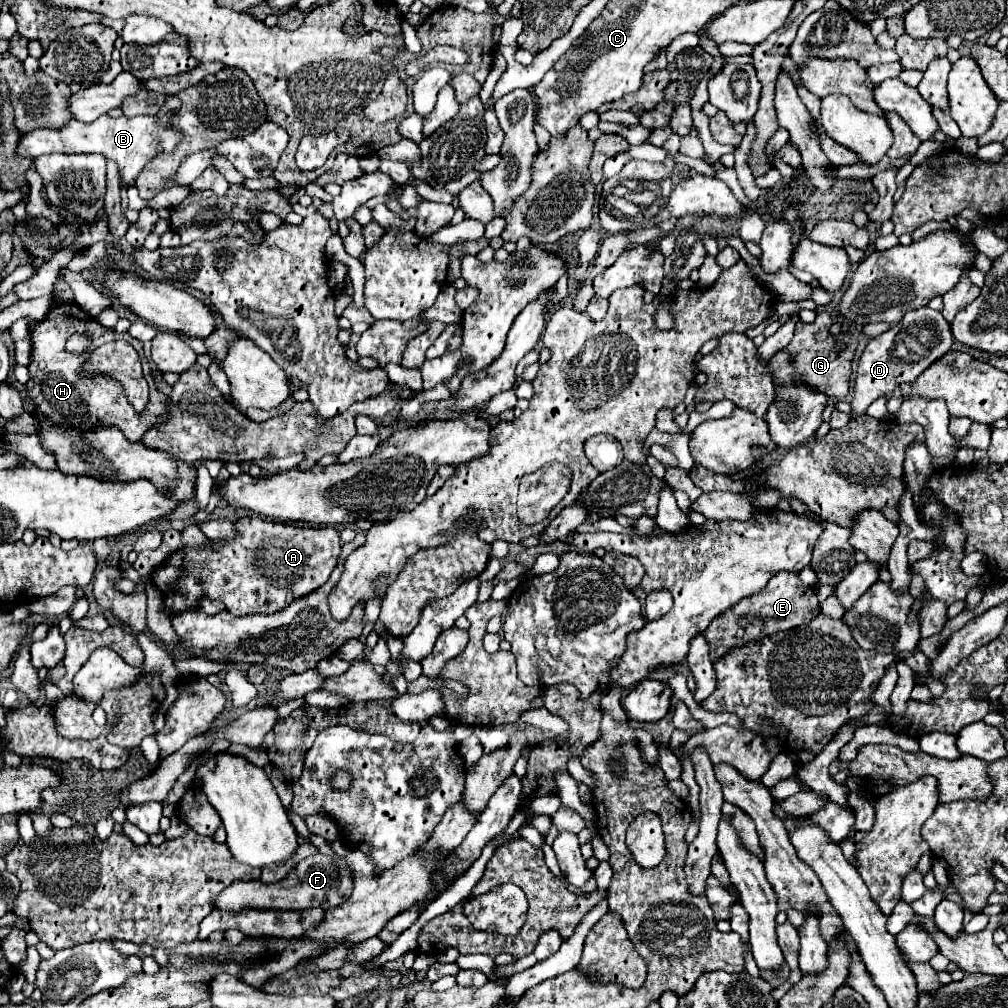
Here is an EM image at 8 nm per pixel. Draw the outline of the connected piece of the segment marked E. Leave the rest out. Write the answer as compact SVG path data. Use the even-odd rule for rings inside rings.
M777 572L761 592L743 598L741 602L719 614L719 618L715 618L711 626L707 626L705 634L711 642L711 660L715 660L719 654L725 654L731 646L743 646L749 640L765 638L767 634L779 630L803 626L811 622L819 612L821 608L815 590L805 586L797 572Z

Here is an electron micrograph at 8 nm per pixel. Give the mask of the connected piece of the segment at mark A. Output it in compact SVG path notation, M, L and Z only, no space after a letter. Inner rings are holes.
M241 518L239 526L239 542L209 542L209 548L181 548L171 554L157 570L153 572L153 584L163 592L165 608L169 612L187 610L189 606L199 604L203 596L211 600L221 600L233 616L249 616L249 614L275 614L287 606L297 596L309 594L311 590L323 586L329 574L335 568L335 562L341 552L339 532L333 526L327 528L295 528L281 522L267 522L263 518Z

